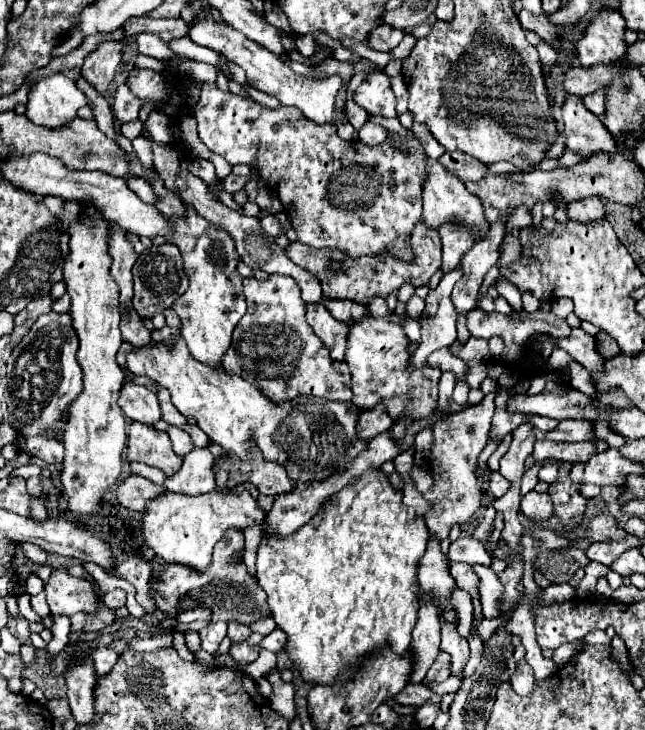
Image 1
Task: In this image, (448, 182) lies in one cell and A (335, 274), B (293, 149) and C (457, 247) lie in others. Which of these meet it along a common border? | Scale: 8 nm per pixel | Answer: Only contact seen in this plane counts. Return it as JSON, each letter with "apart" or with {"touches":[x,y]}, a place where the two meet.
{"A":{"touches":[428,225]},"B":{"touches":[423,188]},"C":{"touches":[462,228]}}

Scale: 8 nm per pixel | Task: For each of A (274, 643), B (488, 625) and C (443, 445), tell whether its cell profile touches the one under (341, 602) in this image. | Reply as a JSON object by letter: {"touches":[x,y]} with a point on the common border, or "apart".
{"A":{"touches":[285,635]},"B":"apart","C":{"touches":[426,526]}}

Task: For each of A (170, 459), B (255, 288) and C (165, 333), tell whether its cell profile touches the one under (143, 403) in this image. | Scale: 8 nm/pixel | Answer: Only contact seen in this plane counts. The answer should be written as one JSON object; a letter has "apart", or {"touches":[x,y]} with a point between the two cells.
{"A":{"touches":[140,422]},"B":"apart","C":"apart"}

